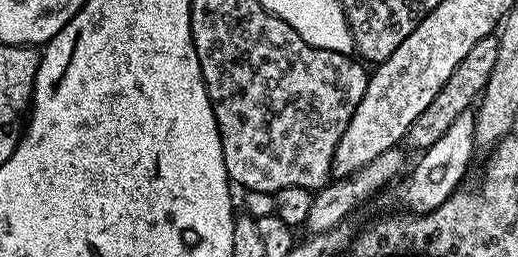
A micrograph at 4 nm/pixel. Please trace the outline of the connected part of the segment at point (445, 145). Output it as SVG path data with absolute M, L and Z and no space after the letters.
M467 110L461 113L461 117L453 120L453 125L449 125L449 130L429 145L426 151L418 156L419 159L410 168L406 176L407 181L403 185L403 192L399 199L404 203L406 210L411 213L422 213L437 209L445 200L460 190L464 186L463 178L467 175L467 170L471 167L471 157L477 153L475 146L475 111Z

